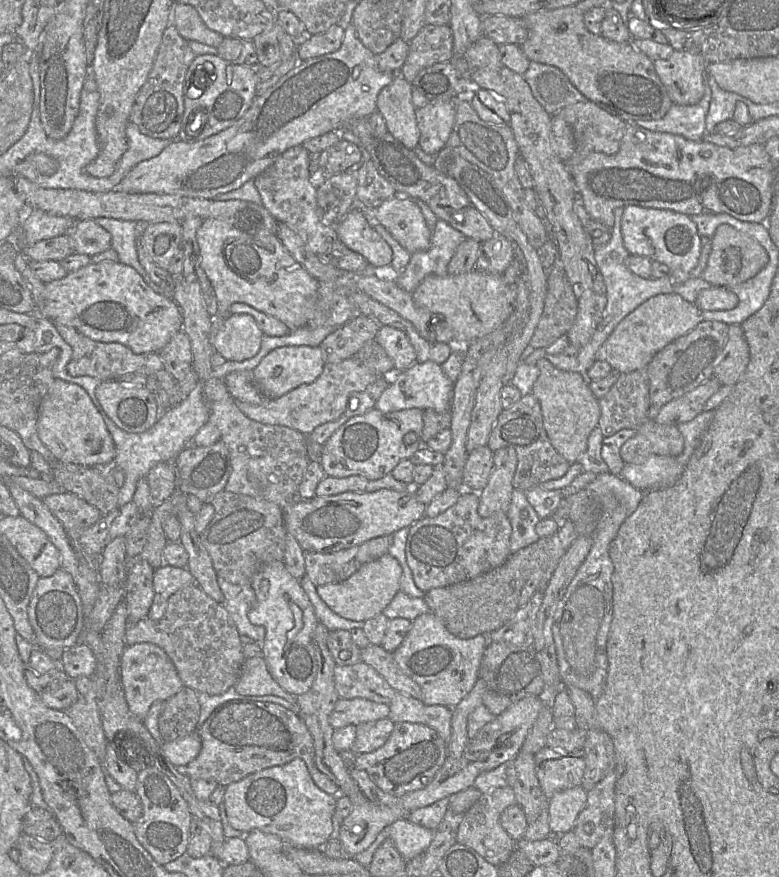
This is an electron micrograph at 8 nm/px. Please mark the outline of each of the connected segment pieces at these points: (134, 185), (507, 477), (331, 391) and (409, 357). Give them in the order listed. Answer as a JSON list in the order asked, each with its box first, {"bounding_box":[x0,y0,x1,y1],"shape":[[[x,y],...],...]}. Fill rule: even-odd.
[{"bounding_box":[114,24,398,199],"shape":[[[349,24],[344,30],[343,41],[340,48],[334,52],[324,54],[305,61],[299,61],[298,64],[288,73],[286,73],[275,85],[270,87],[265,93],[255,96],[251,107],[234,125],[212,135],[203,140],[177,138],[170,145],[162,150],[157,156],[138,163],[116,186],[114,190],[129,194],[169,194],[190,198],[212,199],[217,195],[224,194],[240,188],[251,179],[255,179],[259,174],[271,166],[280,155],[286,150],[302,145],[305,141],[316,138],[331,131],[341,131],[347,123],[353,119],[369,117],[377,110],[377,98],[381,90],[389,85],[398,73],[383,72],[378,68],[377,55],[371,52],[359,39],[353,24]]]},{"bounding_box":[478,447,517,517],"shape":[[[511,447],[494,452],[493,468],[487,485],[478,492],[478,513],[490,517],[494,513],[507,513],[511,503],[513,477],[517,467],[517,453]]]},{"bounding_box":[235,357,384,436],"shape":[[[351,357],[339,363],[326,363],[322,374],[314,382],[301,385],[280,398],[267,400],[261,405],[254,405],[237,400],[235,400],[235,403],[244,415],[254,421],[266,425],[286,426],[308,436],[317,427],[327,422],[336,420],[339,416],[341,416],[346,410],[348,401],[352,394],[357,394],[366,390],[380,377],[384,376],[379,376],[372,369],[365,366],[358,358]]]},{"bounding_box":[375,326,417,372],"shape":[[[381,326],[375,340],[392,359],[396,372],[404,371],[417,363],[416,352],[401,330],[391,326]]]}]

